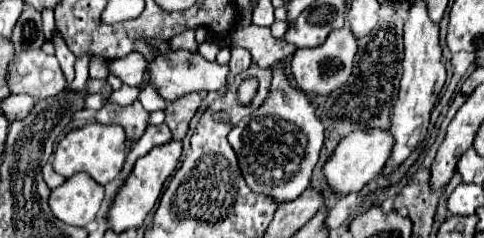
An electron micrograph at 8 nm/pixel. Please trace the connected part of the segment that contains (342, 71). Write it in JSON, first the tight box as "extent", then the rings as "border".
{"extent":[291,26,357,94],"border":[[[347,26],[341,30],[333,30],[325,40],[325,44],[317,48],[301,48],[293,54],[291,60],[293,82],[307,94],[331,94],[351,76],[351,64],[355,54],[357,54],[357,44],[353,32]]]}

